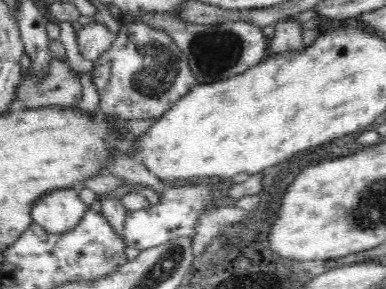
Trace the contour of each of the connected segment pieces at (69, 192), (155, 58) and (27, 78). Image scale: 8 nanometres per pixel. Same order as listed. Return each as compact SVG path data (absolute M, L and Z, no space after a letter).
M81 186L51 190L33 202L31 217L52 234L72 230L82 220L87 206L78 193Z
M142 21L122 25L112 46L93 62L93 81L100 95L100 109L106 116L114 115L124 121L160 119L178 100L187 95L194 85L198 84L188 59L176 46L174 40L166 32L152 28Z
M52 58L50 72L38 82L31 68L23 71L16 88L12 108L70 107L77 108L82 98L81 79L70 69L67 60Z

